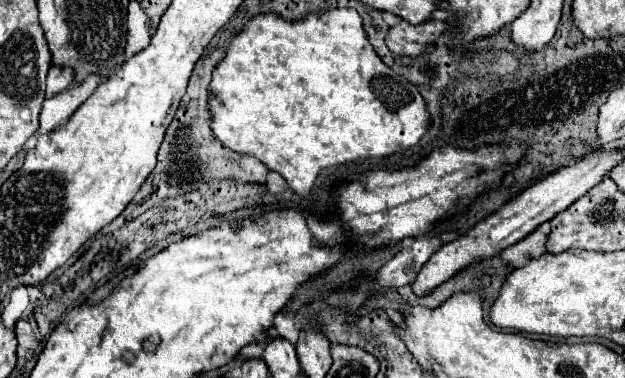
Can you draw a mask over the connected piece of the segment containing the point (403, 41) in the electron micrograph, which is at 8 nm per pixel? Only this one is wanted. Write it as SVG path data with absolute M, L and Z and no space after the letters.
M427 20L417 26L409 22L399 22L389 28L385 44L395 54L407 54L407 56L421 56L429 50L435 36L439 36L445 30L445 22L439 20Z

